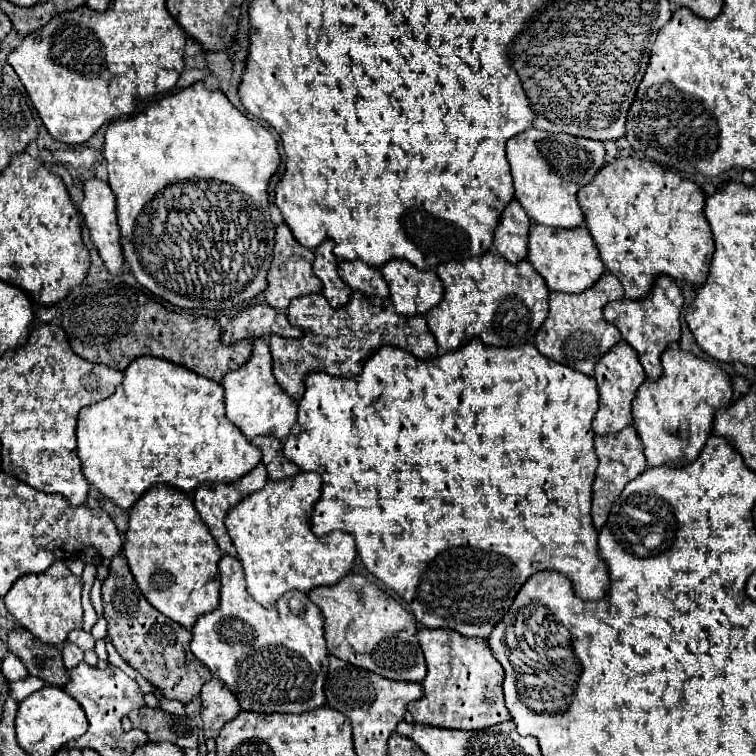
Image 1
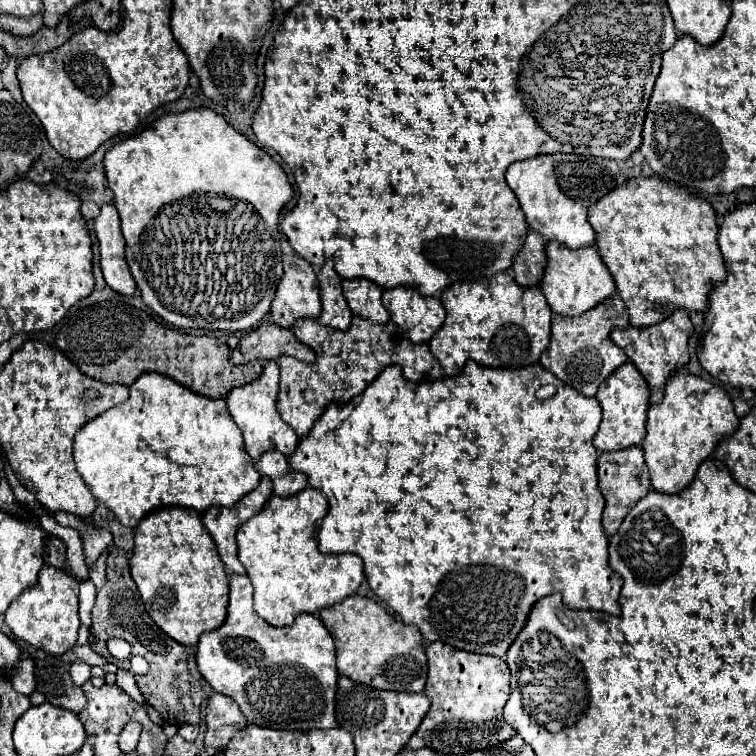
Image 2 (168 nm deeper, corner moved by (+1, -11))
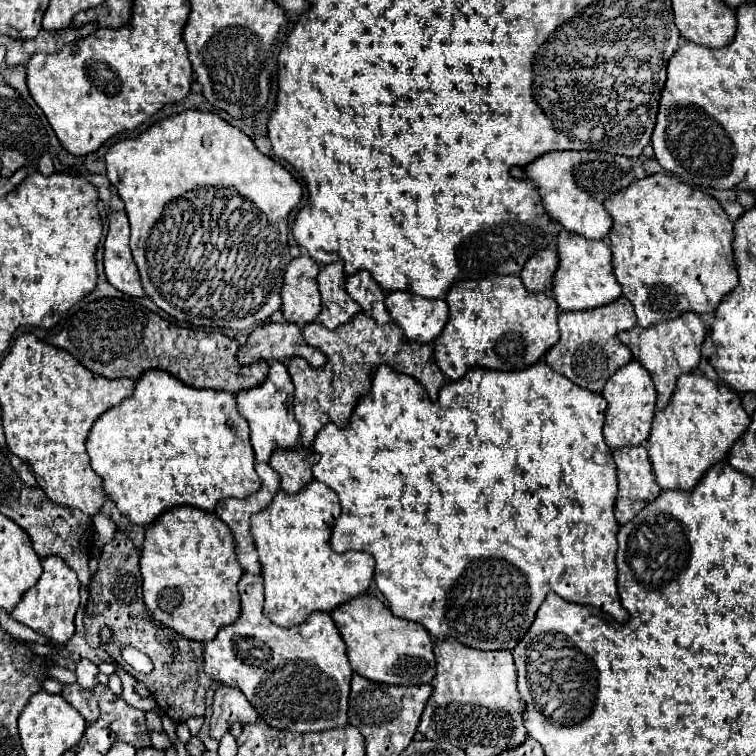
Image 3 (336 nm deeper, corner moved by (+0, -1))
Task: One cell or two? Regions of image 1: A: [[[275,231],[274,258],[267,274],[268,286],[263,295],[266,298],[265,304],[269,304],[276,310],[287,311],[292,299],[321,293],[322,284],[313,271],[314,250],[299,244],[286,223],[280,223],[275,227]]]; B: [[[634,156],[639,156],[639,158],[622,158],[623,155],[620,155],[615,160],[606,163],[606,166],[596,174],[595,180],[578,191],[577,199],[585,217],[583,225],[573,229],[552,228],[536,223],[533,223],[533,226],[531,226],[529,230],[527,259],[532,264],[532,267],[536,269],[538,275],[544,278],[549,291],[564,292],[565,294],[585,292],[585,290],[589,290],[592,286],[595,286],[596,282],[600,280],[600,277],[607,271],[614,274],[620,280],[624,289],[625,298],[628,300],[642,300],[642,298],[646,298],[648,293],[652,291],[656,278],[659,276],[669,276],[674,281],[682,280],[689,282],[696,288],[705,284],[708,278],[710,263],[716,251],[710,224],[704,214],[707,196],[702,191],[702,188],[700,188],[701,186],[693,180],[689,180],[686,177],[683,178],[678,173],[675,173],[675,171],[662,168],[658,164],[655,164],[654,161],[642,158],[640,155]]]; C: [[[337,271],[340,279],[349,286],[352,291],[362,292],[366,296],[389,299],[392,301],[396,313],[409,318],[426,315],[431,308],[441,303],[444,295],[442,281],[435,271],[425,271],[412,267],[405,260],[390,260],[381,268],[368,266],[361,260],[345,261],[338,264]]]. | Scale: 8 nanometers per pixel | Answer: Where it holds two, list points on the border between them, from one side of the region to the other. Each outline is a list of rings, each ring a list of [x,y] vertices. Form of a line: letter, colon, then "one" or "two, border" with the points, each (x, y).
A: one
B: two, border (584, 224), (598, 250), (599, 258), (606, 271)
C: two, border (380, 268), (382, 277), (387, 284), (389, 298)

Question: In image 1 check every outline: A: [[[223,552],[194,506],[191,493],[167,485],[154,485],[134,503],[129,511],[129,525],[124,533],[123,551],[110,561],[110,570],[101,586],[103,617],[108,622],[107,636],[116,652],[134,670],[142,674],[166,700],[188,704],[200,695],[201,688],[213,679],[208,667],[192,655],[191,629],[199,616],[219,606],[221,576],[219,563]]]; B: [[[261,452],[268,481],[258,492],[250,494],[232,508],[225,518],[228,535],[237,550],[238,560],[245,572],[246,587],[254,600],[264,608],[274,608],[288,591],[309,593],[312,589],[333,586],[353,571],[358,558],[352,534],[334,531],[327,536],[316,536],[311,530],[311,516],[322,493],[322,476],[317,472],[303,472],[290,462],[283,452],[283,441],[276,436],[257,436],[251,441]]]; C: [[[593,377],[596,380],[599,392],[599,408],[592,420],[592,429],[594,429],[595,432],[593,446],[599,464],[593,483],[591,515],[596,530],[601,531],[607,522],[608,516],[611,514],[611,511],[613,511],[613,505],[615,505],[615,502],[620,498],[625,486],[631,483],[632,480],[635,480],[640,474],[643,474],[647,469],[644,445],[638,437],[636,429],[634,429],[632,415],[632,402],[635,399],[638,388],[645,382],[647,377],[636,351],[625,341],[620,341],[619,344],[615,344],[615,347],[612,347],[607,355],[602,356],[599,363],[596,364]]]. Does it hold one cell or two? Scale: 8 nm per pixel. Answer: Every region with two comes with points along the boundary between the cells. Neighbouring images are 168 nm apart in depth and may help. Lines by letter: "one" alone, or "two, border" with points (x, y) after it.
A: two, border (123, 551), (122, 553), (125, 556), (131, 574), (142, 594), (161, 613), (190, 630)
B: two, border (301, 471), (292, 477), (269, 479)
C: two, border (632, 425), (629, 424), (615, 433), (595, 435)

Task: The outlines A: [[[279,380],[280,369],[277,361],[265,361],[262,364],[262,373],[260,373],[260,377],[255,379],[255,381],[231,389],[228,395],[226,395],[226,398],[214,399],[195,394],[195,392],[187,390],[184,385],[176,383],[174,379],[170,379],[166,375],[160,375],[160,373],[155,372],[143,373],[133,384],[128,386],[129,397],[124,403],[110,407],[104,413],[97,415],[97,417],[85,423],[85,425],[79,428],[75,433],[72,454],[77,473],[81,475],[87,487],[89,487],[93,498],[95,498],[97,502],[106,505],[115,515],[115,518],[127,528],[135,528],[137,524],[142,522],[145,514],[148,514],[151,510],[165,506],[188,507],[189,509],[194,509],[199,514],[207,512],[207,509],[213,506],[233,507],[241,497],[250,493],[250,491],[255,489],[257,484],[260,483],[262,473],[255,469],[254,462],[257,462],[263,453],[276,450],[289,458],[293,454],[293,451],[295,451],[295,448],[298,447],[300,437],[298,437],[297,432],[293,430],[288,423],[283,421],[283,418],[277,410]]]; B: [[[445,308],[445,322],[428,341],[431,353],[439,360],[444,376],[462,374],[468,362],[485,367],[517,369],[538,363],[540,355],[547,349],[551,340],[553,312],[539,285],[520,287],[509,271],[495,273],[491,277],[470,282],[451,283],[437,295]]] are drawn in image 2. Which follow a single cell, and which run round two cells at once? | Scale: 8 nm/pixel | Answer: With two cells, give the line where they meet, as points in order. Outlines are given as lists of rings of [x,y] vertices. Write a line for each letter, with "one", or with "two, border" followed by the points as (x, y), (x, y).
A: two, border (226, 398), (228, 412), (241, 433), (244, 450), (253, 462)
B: one

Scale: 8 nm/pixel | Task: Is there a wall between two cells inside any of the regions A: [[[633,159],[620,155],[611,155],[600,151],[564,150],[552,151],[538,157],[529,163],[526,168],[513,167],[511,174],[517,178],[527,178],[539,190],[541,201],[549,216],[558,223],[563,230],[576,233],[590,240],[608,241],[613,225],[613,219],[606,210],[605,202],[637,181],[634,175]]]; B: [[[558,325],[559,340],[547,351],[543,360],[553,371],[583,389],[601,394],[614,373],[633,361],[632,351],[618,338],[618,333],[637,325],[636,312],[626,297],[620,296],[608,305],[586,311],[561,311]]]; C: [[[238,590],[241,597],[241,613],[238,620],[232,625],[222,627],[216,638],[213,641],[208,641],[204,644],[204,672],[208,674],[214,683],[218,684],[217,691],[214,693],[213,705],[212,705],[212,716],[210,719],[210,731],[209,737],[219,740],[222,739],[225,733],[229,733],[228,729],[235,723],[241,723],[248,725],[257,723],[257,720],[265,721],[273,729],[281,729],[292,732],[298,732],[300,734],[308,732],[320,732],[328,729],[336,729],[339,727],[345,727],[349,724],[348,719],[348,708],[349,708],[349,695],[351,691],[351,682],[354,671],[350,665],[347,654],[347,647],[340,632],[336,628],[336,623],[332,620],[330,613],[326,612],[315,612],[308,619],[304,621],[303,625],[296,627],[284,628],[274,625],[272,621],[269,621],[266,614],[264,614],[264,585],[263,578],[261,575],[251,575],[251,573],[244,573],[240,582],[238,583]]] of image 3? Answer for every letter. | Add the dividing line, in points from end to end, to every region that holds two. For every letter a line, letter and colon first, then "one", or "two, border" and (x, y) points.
A: one
B: one
C: two, border (218, 684), (228, 684), (236, 688), (255, 710), (259, 719)

